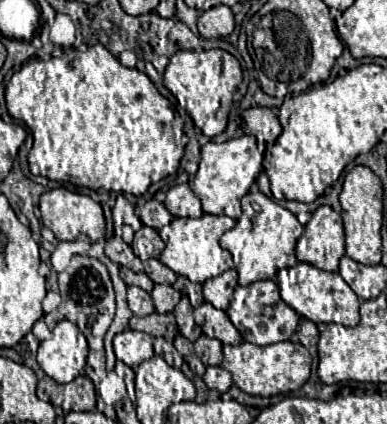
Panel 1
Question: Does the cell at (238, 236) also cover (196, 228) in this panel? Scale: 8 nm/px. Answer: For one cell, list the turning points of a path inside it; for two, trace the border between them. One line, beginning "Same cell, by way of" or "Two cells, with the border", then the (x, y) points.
Two cells, with the border (234, 268), (233, 256), (227, 249), (221, 247), (220, 240), (223, 233), (230, 231), (236, 225), (236, 220)

